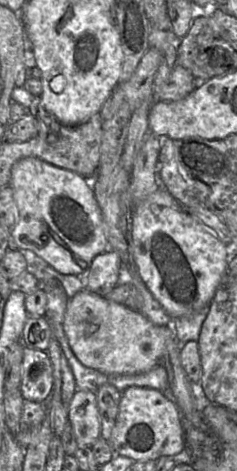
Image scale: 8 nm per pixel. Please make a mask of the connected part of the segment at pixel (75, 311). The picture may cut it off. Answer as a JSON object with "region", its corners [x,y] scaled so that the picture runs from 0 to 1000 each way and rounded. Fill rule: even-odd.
{"region":[[[371,616],[291,633],[266,699],[325,762],[354,777],[451,796],[595,794],[679,775],[696,728],[730,707],[722,692],[658,690],[595,662]]]}

